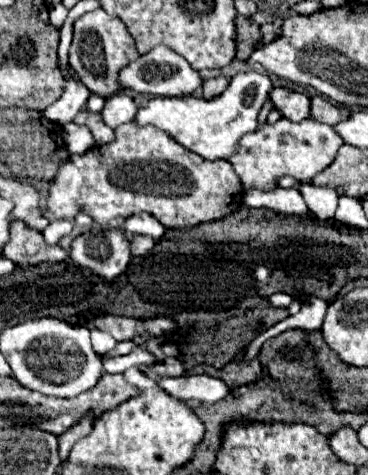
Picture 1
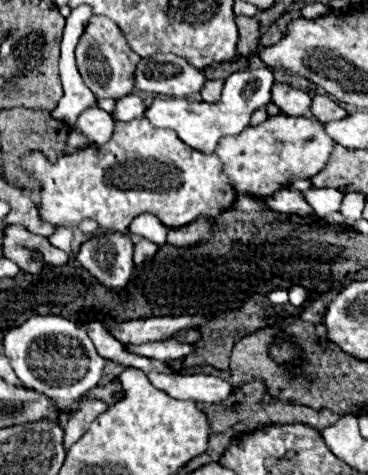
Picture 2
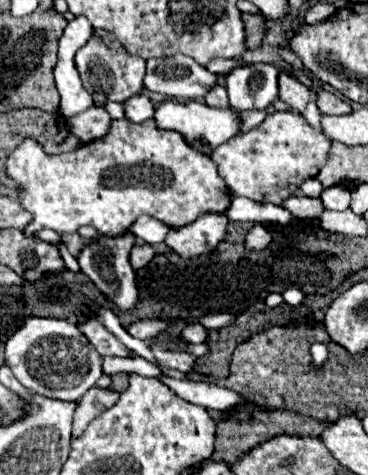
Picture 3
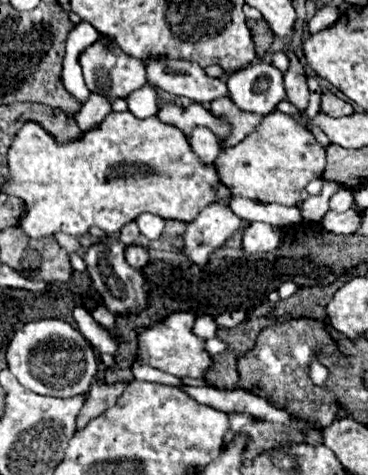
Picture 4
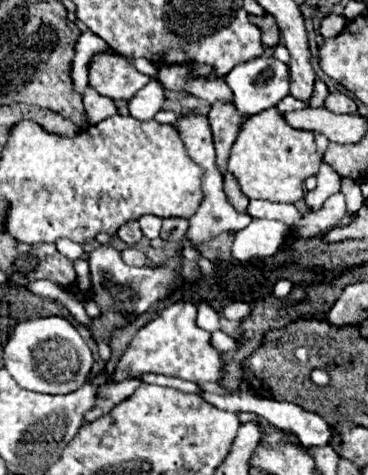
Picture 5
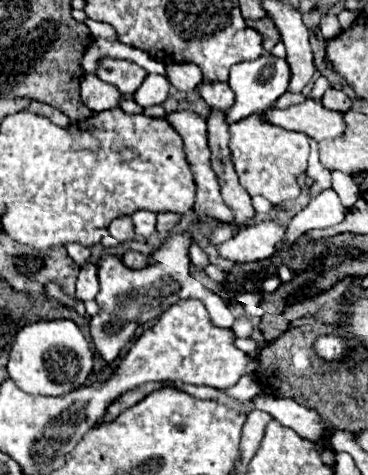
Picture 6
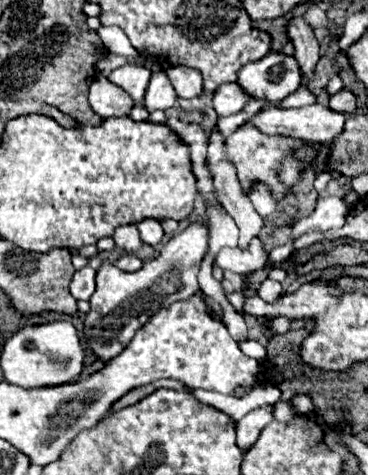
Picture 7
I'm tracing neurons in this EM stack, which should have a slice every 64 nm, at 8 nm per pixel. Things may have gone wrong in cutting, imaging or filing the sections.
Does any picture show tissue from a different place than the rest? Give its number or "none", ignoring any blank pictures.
none

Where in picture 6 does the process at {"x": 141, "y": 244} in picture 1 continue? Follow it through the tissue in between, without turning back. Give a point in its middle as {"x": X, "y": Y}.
{"x": 134, "y": 259}

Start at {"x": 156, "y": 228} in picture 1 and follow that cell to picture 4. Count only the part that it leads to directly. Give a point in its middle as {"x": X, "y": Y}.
{"x": 152, "y": 227}

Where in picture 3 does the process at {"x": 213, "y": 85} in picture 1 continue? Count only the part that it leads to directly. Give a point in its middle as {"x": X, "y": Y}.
{"x": 217, "y": 98}

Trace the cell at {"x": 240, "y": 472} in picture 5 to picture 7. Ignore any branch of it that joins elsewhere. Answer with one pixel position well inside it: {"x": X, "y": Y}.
{"x": 248, "y": 431}

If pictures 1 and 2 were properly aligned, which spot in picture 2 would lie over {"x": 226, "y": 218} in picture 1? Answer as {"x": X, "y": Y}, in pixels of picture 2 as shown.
{"x": 224, "y": 215}

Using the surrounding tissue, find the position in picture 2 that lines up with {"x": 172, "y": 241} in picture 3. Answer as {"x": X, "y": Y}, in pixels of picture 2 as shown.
{"x": 173, "y": 239}

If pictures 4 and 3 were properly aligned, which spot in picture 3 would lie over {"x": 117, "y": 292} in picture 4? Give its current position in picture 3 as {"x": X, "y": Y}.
{"x": 119, "y": 294}

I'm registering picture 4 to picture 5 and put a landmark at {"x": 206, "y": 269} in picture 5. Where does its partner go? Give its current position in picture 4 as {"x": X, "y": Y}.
{"x": 212, "y": 274}

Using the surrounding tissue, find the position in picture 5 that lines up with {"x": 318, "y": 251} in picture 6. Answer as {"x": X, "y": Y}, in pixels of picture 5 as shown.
{"x": 319, "y": 256}

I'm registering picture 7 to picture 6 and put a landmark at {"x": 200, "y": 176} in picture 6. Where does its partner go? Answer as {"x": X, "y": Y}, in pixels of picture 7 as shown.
{"x": 202, "y": 182}

